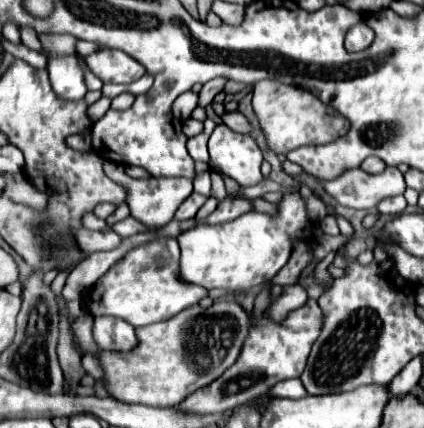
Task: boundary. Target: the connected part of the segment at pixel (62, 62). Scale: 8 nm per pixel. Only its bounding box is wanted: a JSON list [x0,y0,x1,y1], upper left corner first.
[44,51,87,101]

